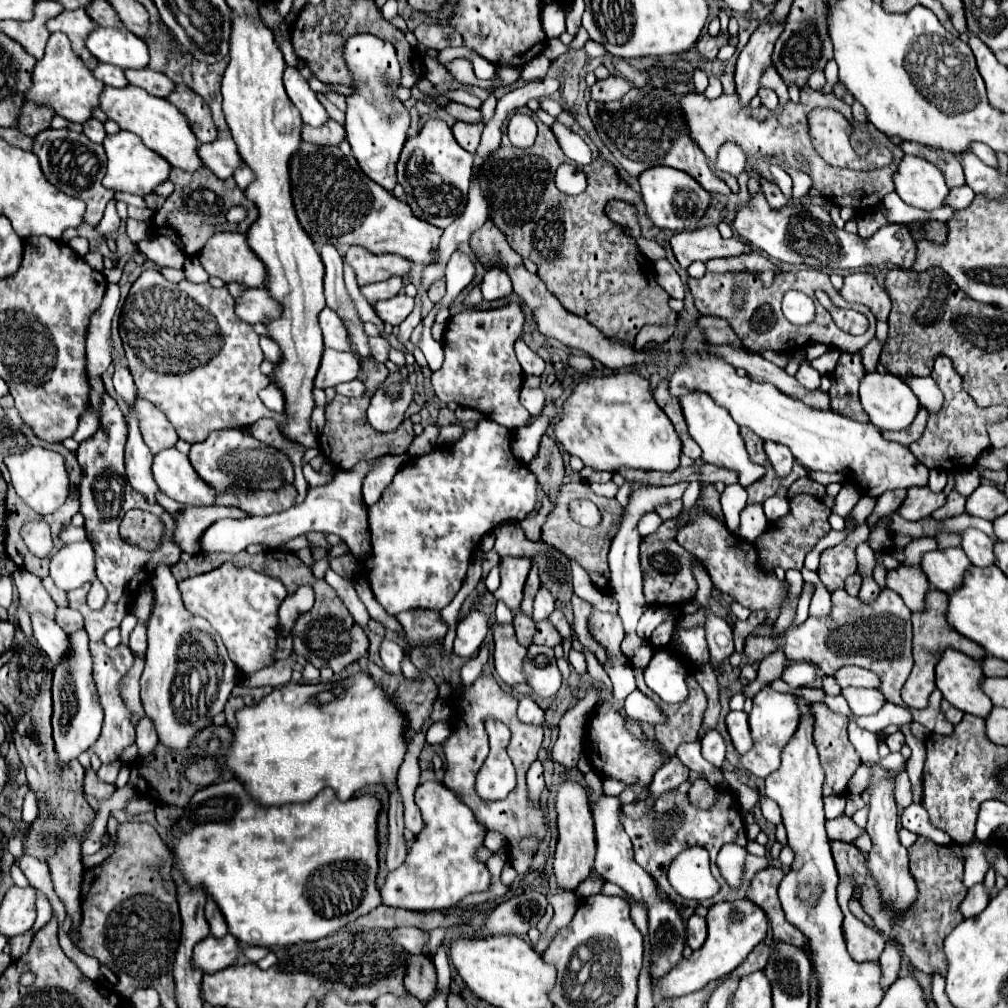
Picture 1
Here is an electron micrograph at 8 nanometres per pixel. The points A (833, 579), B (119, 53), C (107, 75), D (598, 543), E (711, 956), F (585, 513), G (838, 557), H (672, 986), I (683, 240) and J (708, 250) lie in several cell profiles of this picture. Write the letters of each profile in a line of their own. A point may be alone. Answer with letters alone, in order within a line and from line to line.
A G
B
C
D
E H
F
I J

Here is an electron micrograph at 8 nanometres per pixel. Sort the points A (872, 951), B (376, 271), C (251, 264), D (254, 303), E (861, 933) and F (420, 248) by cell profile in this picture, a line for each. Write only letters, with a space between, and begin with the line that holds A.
A E
B
C
D
F

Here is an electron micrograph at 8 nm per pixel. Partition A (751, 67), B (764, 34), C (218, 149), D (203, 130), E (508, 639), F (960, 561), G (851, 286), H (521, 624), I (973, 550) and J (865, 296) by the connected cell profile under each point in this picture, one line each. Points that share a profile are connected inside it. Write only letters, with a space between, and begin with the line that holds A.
A B
C
D
E
F
G J
H
I

